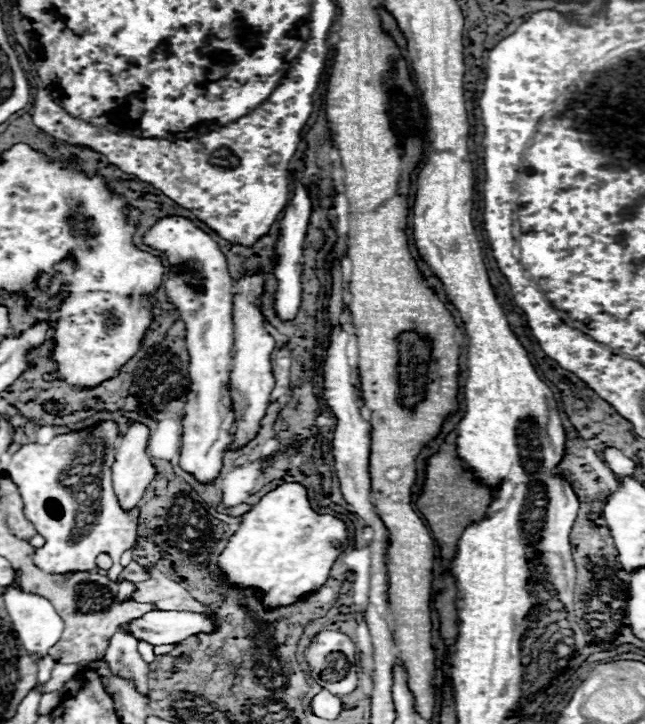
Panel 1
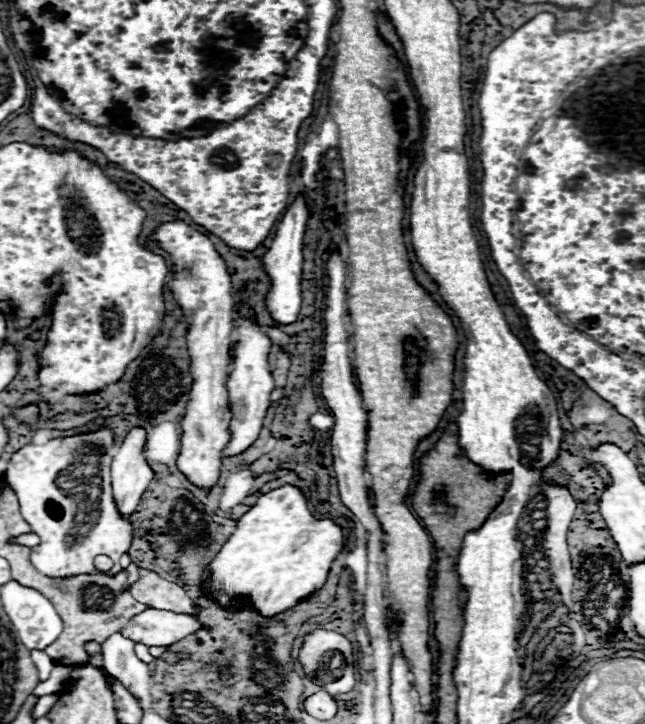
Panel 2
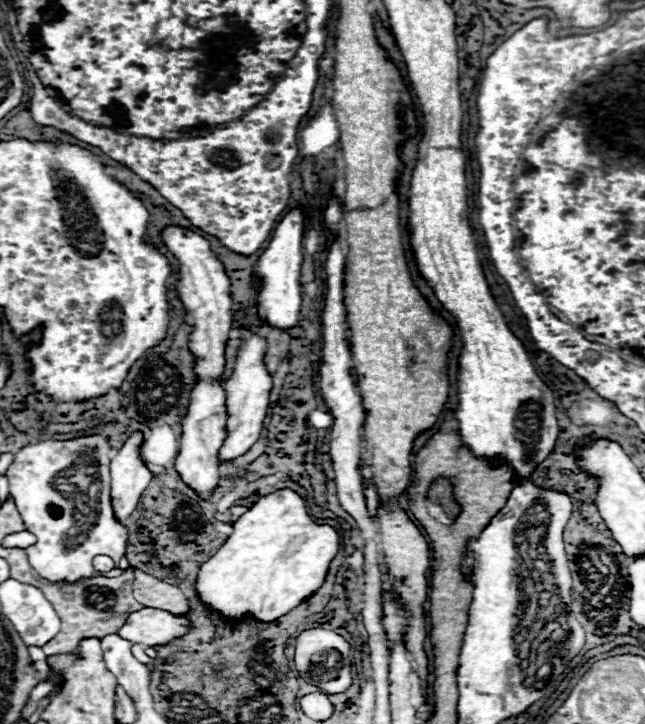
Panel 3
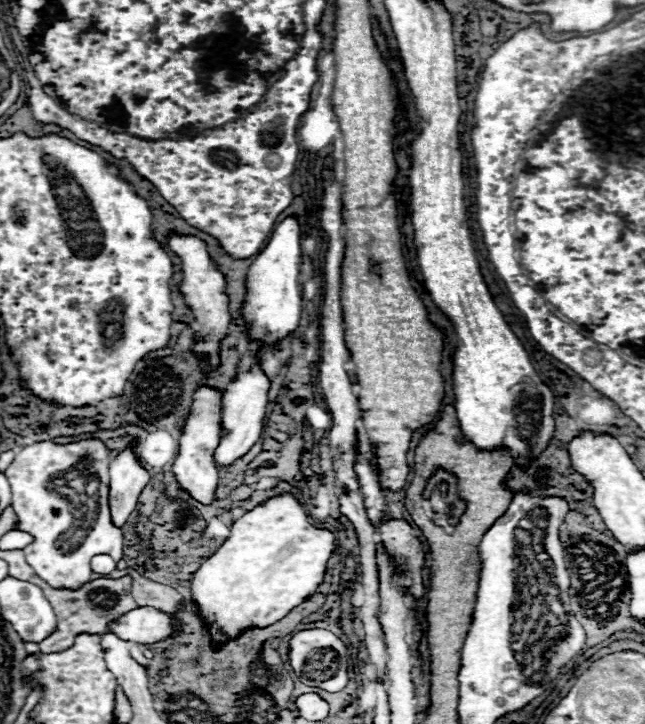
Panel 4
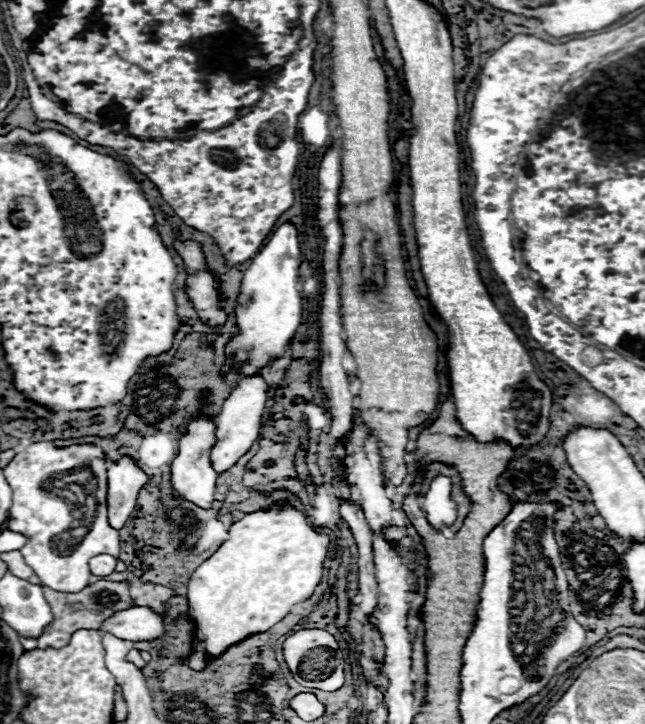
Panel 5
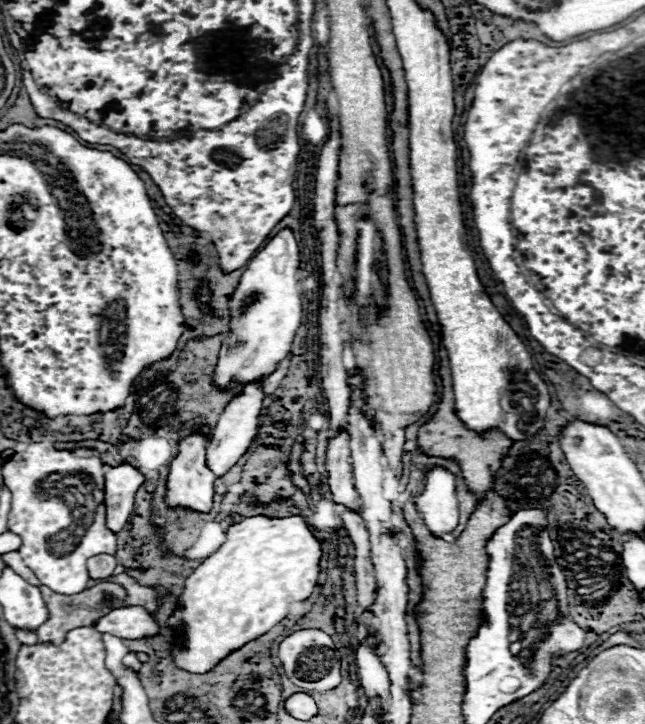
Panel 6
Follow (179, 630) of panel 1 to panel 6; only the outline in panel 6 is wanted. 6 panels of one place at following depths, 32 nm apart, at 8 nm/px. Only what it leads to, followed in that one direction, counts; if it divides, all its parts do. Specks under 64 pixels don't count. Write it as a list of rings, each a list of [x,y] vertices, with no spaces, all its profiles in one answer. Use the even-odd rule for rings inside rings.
[[[128,606],[128,608],[116,608],[102,616],[96,626],[102,634],[112,634],[118,638],[142,638],[142,636],[154,636],[158,634],[158,626],[148,610],[142,606]]]

